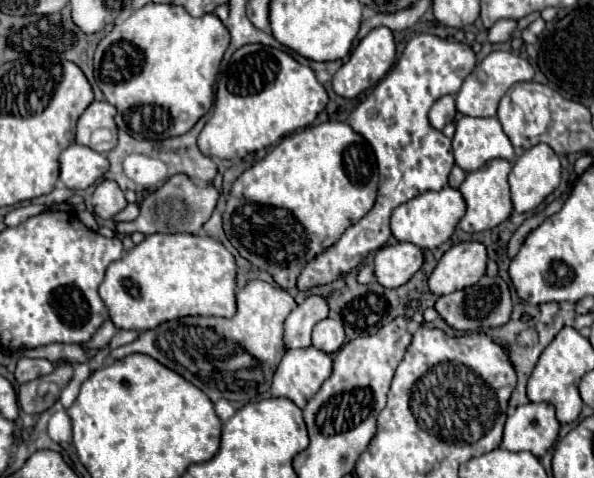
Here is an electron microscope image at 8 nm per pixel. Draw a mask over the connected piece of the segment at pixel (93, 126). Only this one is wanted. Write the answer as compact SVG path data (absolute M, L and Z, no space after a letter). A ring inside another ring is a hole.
M102 100L102 102L92 102L84 114L80 116L78 124L76 124L76 142L94 148L96 152L108 152L114 144L116 144L116 124L114 124L114 116L116 116L116 108ZM106 128L110 130L110 138L108 140L96 140L94 132Z

